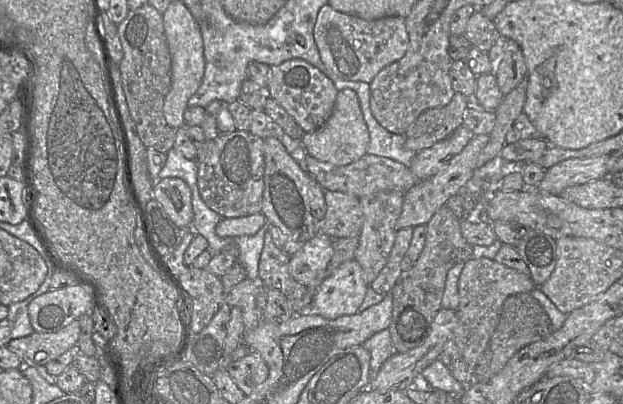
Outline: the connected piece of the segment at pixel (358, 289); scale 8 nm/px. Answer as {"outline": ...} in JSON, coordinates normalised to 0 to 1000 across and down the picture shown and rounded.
{"outline":[[[571,641],[547,653],[512,703],[501,740],[501,772],[535,792],[576,770],[591,715]]]}

